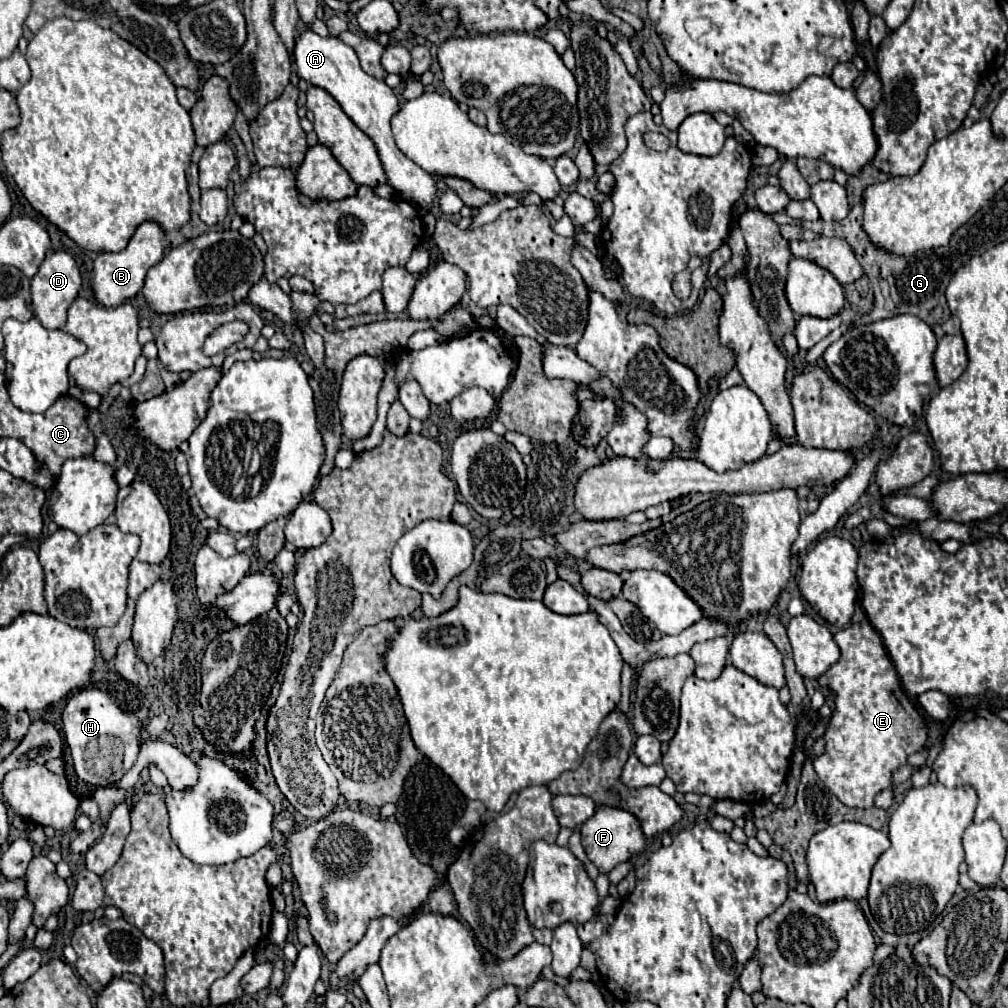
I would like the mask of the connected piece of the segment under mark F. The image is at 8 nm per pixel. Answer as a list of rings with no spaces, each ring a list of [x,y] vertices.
[[[601,807],[591,819],[587,819],[587,823],[581,825],[581,845],[587,857],[597,865],[599,873],[609,875],[615,865],[627,861],[633,853],[643,851],[645,837],[639,827],[639,821],[631,813],[611,807]]]

